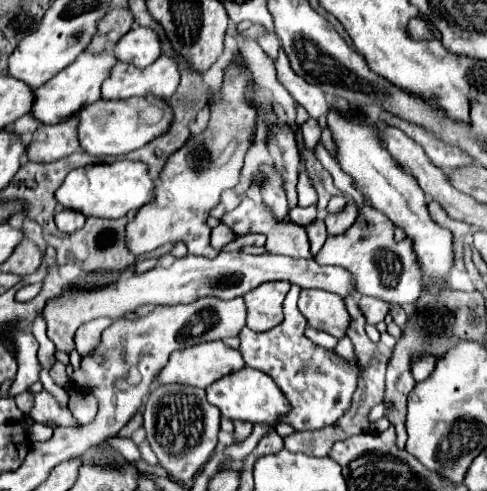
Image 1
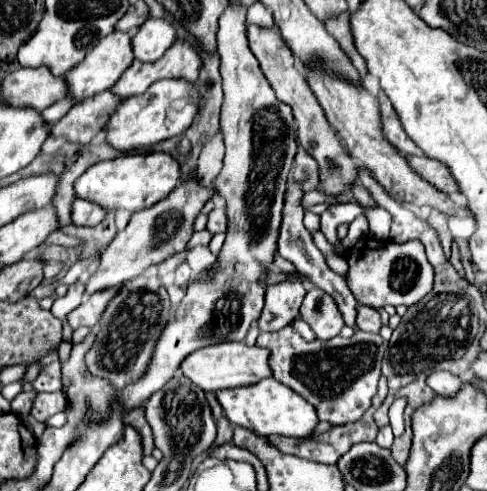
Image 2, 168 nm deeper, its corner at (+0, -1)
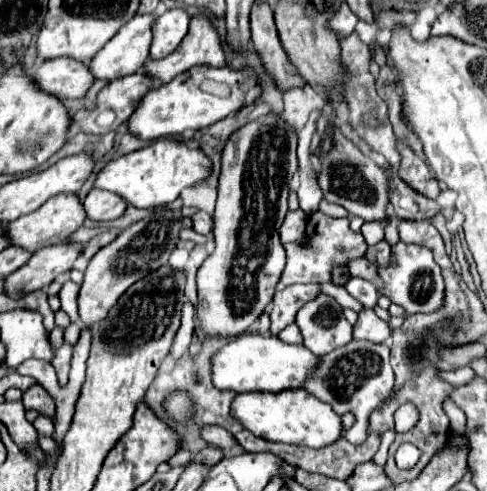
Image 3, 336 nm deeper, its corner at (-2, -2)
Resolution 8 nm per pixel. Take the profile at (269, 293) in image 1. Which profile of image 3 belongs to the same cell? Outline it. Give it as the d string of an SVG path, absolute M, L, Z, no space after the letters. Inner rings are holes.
M302 284L302 286L288 286L284 290L278 290L272 300L272 310L270 310L270 334L278 336L280 330L284 330L288 324L294 322L296 312L310 300L318 296L320 288L318 284Z

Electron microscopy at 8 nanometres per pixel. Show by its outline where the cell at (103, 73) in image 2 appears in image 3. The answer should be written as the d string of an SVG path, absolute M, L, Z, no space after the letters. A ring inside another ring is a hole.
M134 16L118 34L106 42L102 50L90 60L88 70L94 80L116 80L130 74L136 74L146 58L152 42L152 26L154 16Z

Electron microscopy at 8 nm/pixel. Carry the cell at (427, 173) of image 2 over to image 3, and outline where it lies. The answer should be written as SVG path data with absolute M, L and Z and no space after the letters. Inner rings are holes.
M404 142L398 144L398 152L400 152L400 168L398 168L398 176L408 182L414 190L418 190L420 194L428 196L428 198L438 198L440 196L440 186L438 180L430 176L430 170L426 166L424 160L420 160Z

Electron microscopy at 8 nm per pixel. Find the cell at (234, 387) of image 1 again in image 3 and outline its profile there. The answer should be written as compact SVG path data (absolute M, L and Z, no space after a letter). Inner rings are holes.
M292 388L282 392L244 392L236 394L232 408L232 418L236 418L252 434L284 444L298 444L308 448L322 448L340 438L342 426L340 416L334 414L330 404L320 402L304 388Z

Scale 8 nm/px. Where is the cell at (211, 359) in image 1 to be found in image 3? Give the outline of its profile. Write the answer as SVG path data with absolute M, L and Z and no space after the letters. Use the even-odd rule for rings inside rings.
M238 336L232 338L226 346L222 346L210 360L212 384L220 390L232 392L280 392L286 388L302 388L310 370L318 364L318 356L314 356L304 346L286 344L276 336Z

